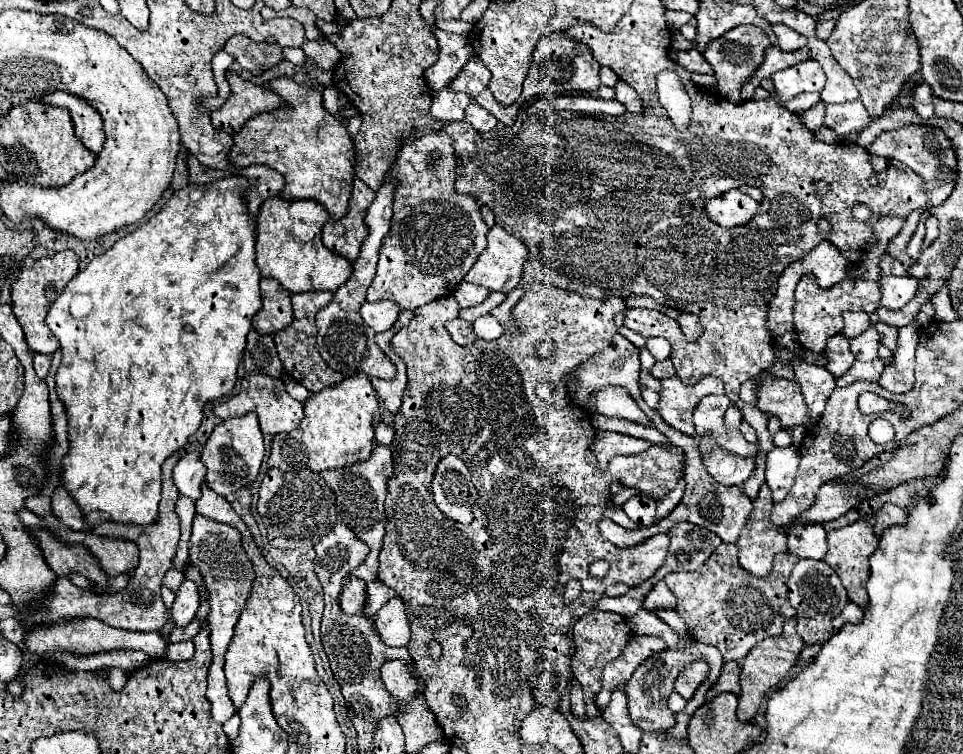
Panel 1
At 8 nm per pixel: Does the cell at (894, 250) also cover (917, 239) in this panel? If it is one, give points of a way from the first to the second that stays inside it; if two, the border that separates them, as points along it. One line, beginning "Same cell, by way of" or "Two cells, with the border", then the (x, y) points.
Two cells, with the border (911, 239), (907, 247), (907, 253), (910, 255), (910, 258), (913, 258), (914, 262)

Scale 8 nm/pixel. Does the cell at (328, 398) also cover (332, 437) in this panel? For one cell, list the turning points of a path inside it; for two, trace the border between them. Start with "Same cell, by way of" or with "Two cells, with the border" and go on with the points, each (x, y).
Same cell, by way of (331, 421)

